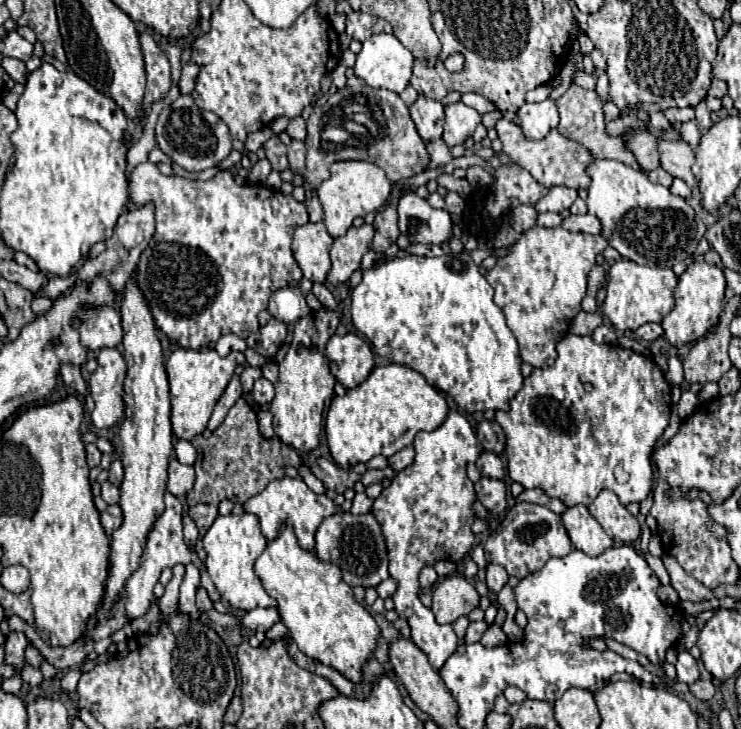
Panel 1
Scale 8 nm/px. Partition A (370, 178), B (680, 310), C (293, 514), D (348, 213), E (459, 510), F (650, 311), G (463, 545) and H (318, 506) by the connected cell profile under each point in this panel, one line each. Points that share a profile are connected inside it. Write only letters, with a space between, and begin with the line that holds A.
A D
B
C H
E G
F

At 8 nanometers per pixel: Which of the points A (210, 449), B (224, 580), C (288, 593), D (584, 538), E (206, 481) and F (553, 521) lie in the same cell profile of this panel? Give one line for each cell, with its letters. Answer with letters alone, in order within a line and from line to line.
A E
B
C
D
F

